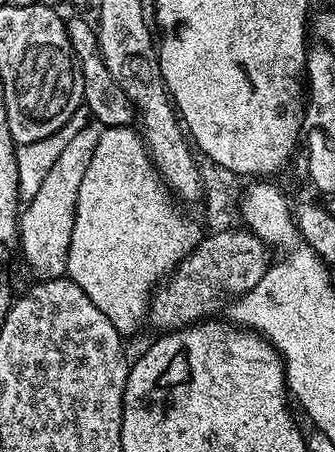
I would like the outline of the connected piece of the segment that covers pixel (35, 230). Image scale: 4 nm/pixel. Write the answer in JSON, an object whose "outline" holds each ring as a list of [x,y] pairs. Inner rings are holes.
{"outline":[[[91,121],[84,124],[80,133],[64,145],[64,150],[47,171],[41,172],[39,183],[34,187],[34,195],[21,208],[18,217],[17,246],[22,246],[26,263],[38,274],[39,280],[60,279],[66,275],[68,249],[72,245],[72,229],[76,225],[76,201],[80,197],[80,181],[88,173],[92,153],[100,142],[104,128],[101,123]]]}

